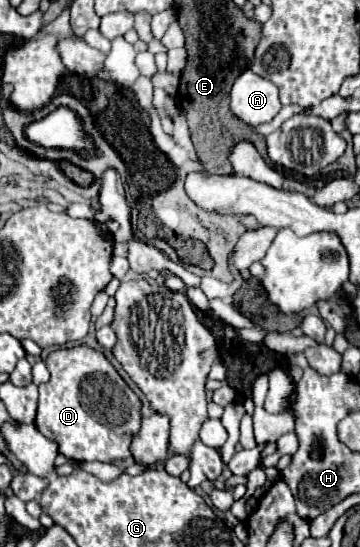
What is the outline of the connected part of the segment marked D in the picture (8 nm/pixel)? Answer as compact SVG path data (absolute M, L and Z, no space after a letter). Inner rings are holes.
M79 344L73 348L53 350L47 356L45 364L51 378L49 382L39 384L39 408L35 418L37 430L49 440L55 440L59 446L59 452L75 462L127 460L131 456L131 442L137 436L137 430L141 430L141 400L119 376L119 372L109 362L109 358L105 358L103 352L87 344Z

